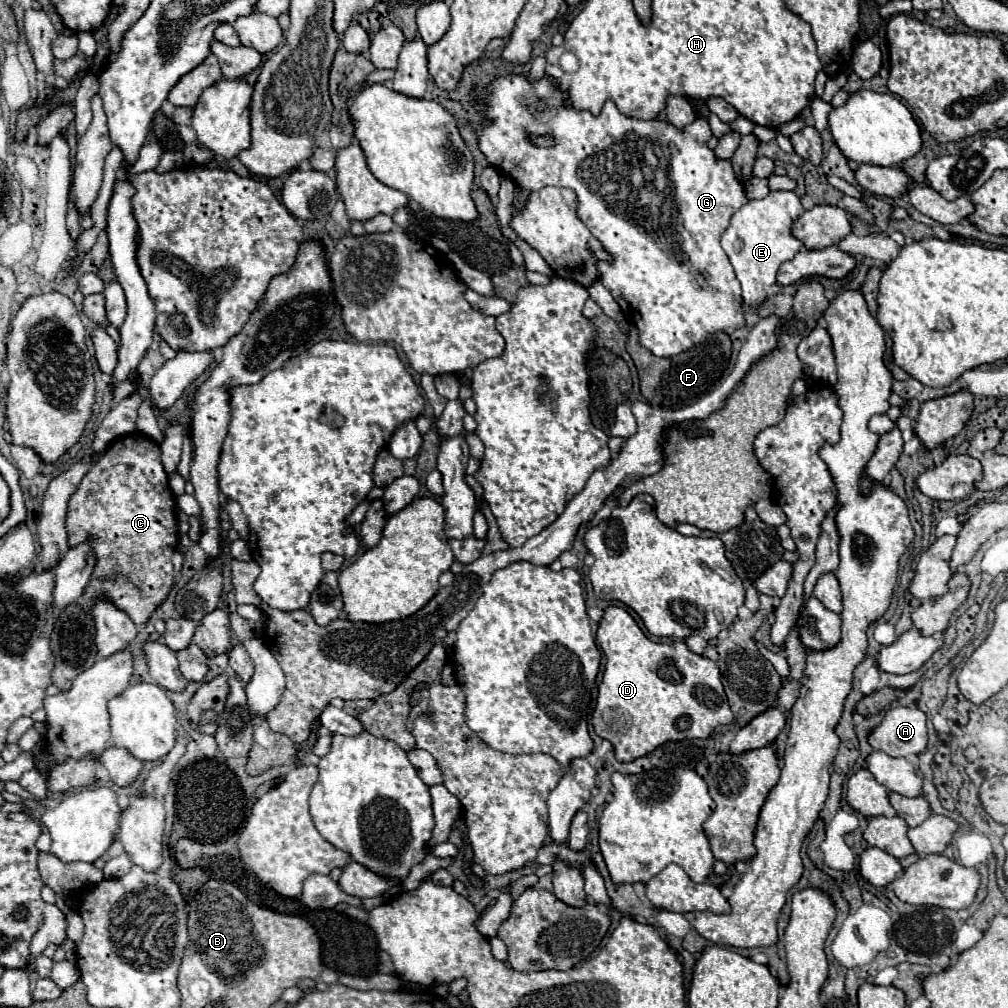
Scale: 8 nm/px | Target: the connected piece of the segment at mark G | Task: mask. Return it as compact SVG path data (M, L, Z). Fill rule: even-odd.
M514 75L514 77L506 77L506 79L496 79L490 85L490 107L486 117L490 119L490 127L484 127L478 135L480 135L480 151L486 155L486 159L490 161L492 167L502 169L506 175L510 175L520 187L528 189L528 191L538 191L546 185L556 185L556 187L570 187L576 191L578 195L578 215L584 221L584 225L592 231L592 235L604 245L604 249L614 257L614 265L598 265L600 271L600 281L604 283L604 287L612 293L612 297L616 299L616 303L620 305L620 309L624 311L624 315L638 327L640 331L640 343L652 351L658 357L672 357L678 355L690 347L694 347L696 343L704 341L710 333L716 331L732 331L736 327L744 325L744 315L742 315L742 295L740 295L740 283L734 275L734 269L726 257L726 253L720 247L720 237L722 231L726 231L726 223L728 219L734 215L734 211L738 211L748 199L744 197L744 185L740 185L736 181L736 175L732 171L732 165L726 161L718 161L714 157L714 153L708 147L708 139L712 137L712 131L708 127L708 121L704 119L696 119L694 123L690 123L684 129L676 129L670 123L664 123L660 119L652 119L652 121L642 121L642 119L632 119L632 117L624 117L618 107L612 101L606 101L600 115L594 117L588 111L576 111L566 107L566 95L556 91L554 85L550 83L548 77L542 77L536 83L528 83L526 77L522 75ZM526 133L534 133L534 135L550 135L554 137L556 145L554 147L534 147L526 141Z

